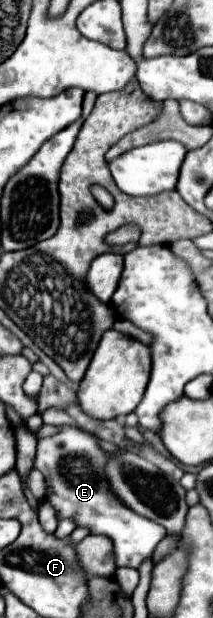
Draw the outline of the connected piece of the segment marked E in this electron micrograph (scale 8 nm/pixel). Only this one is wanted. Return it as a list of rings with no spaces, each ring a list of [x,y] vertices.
[[[62,425],[56,435],[38,441],[34,469],[46,477],[48,489],[44,499],[54,507],[58,521],[72,519],[76,527],[86,527],[92,535],[110,537],[116,567],[138,567],[146,557],[152,557],[154,547],[166,535],[166,529],[148,517],[126,509],[126,505],[110,493],[110,485],[106,485],[104,475],[106,461],[108,453],[92,433],[72,425]]]

